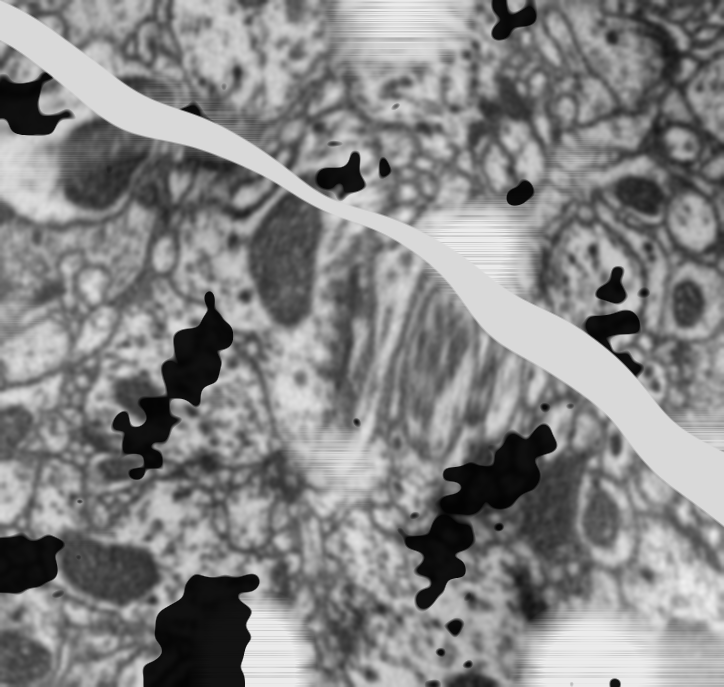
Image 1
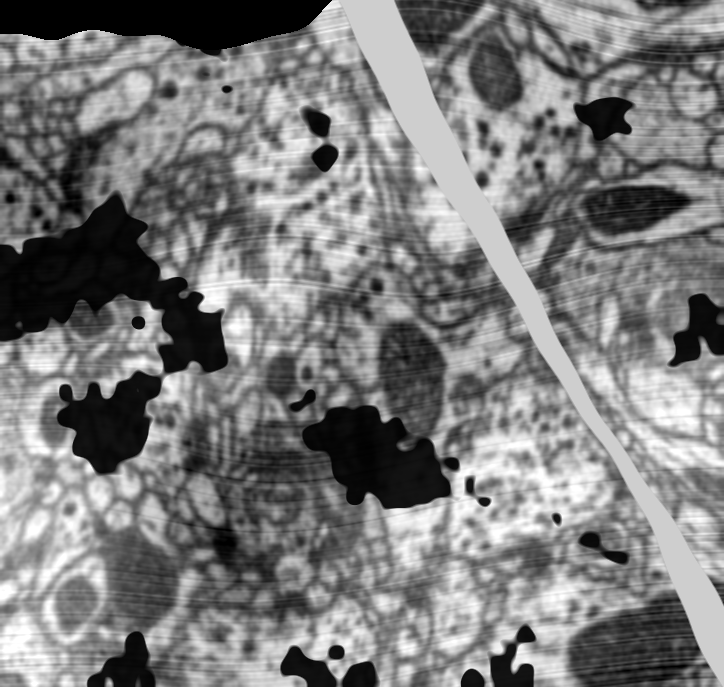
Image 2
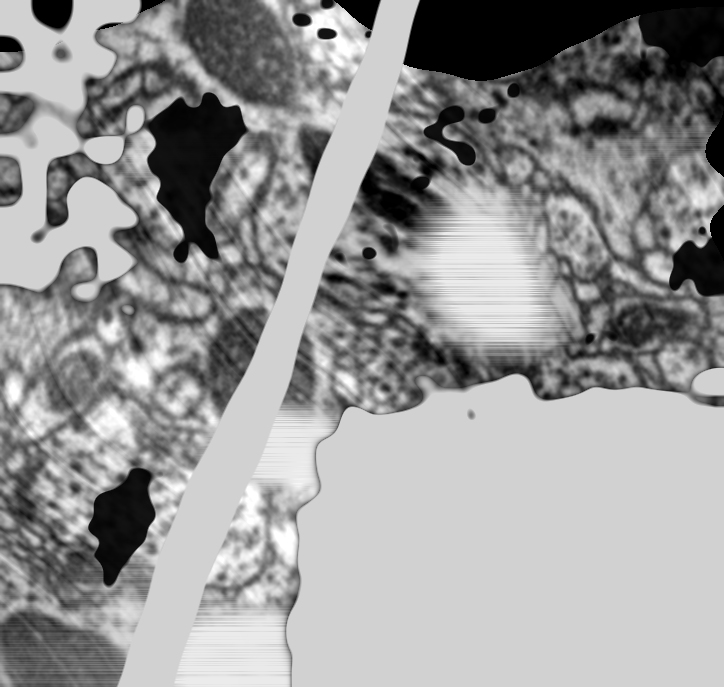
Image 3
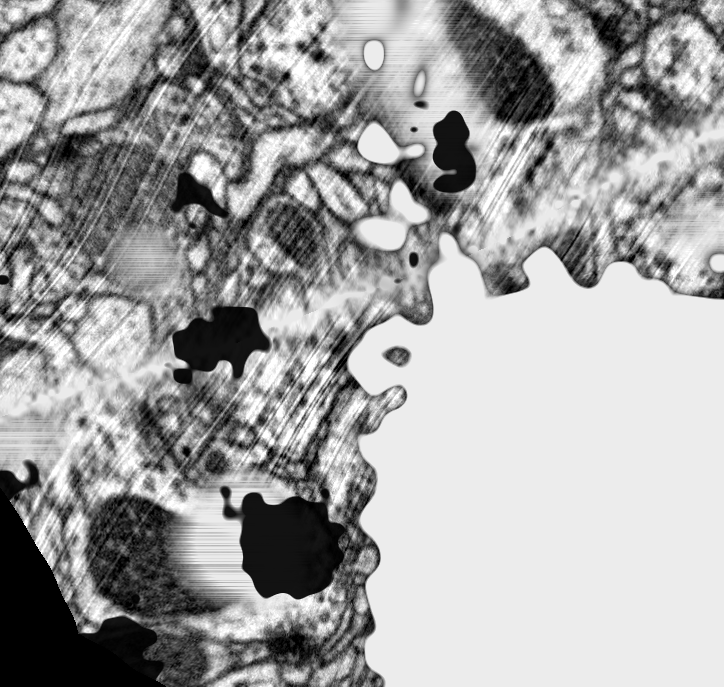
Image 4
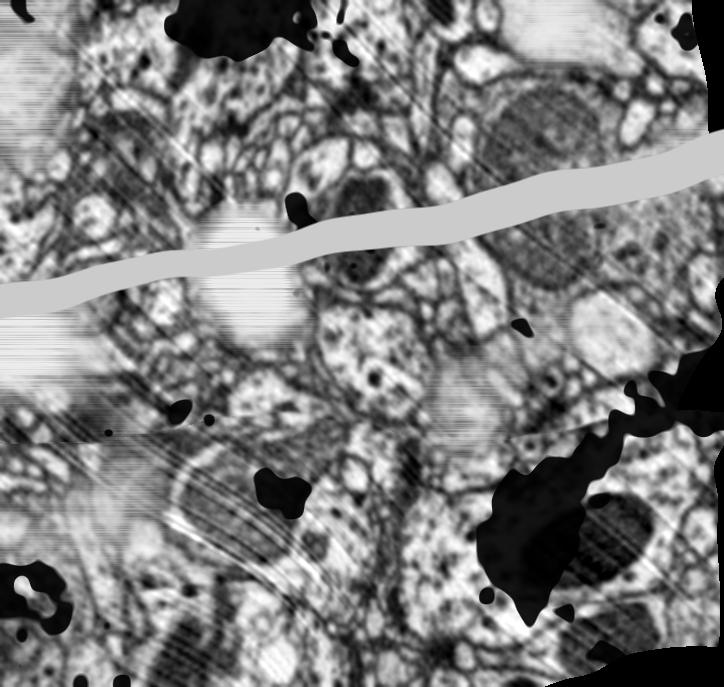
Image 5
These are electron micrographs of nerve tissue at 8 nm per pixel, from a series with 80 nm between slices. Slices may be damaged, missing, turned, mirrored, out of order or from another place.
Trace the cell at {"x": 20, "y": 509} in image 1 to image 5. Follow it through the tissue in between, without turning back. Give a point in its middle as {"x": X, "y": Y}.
{"x": 702, "y": 532}

